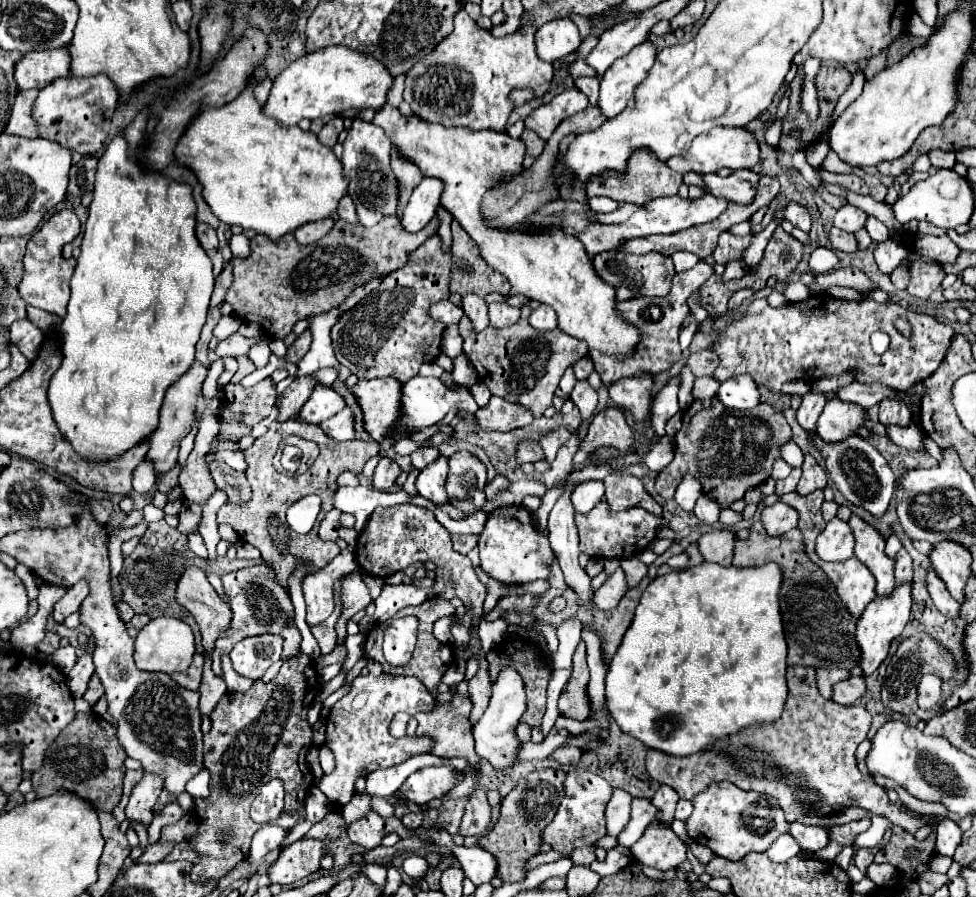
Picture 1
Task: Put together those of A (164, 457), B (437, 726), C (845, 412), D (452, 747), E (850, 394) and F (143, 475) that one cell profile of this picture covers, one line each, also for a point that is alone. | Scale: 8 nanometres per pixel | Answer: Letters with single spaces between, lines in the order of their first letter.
A
B D
C
E
F

